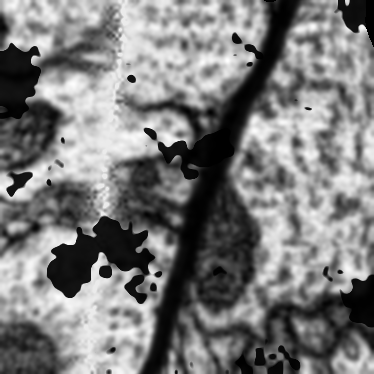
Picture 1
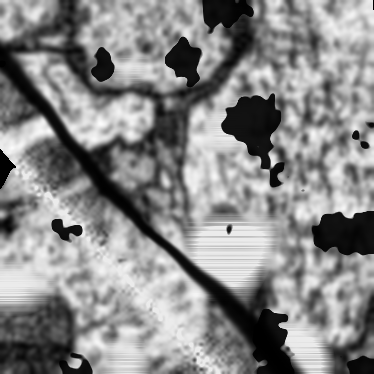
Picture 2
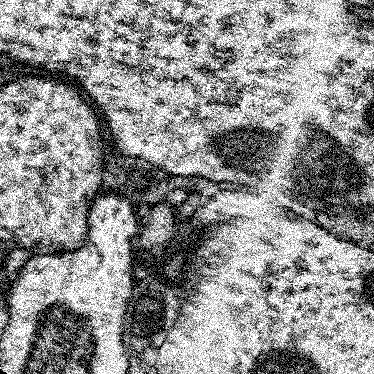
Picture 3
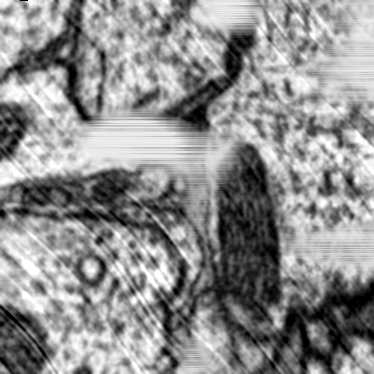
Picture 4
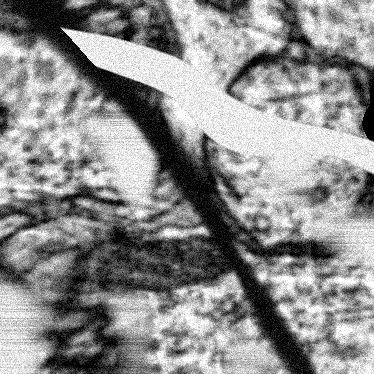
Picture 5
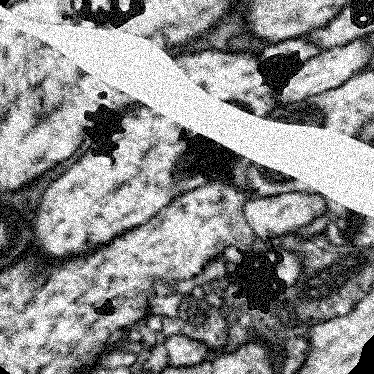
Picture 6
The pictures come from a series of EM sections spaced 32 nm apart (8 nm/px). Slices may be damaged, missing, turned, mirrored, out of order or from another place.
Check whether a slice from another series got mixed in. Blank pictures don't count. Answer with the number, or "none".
6

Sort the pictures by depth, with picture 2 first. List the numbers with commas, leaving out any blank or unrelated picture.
2, 3, 1, 4, 5

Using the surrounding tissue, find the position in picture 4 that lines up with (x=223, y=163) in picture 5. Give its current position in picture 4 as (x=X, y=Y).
(x=121, y=99)

